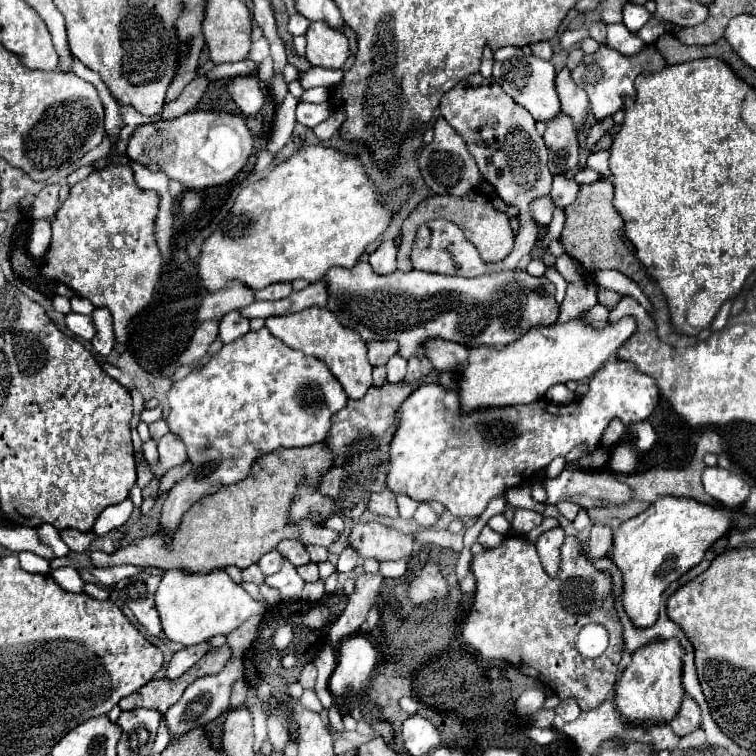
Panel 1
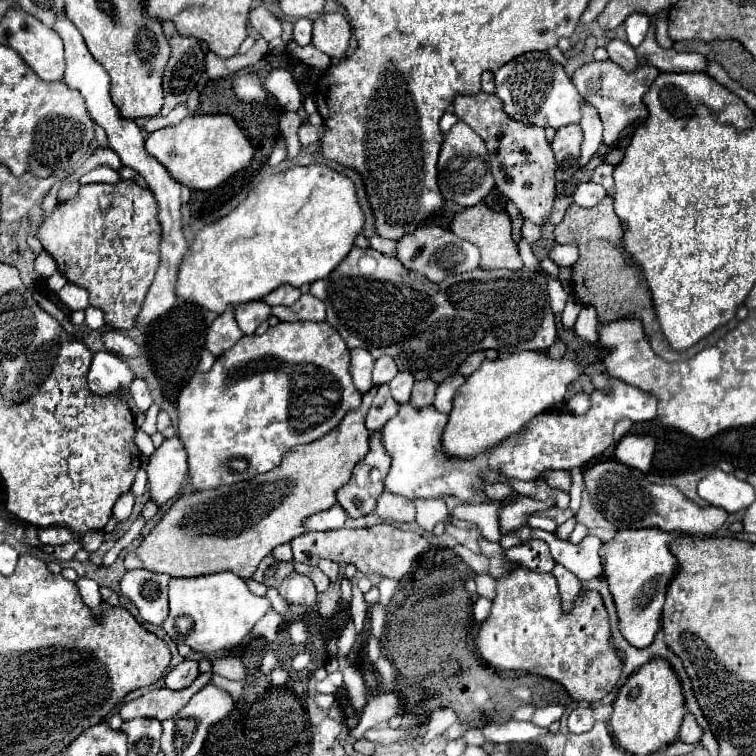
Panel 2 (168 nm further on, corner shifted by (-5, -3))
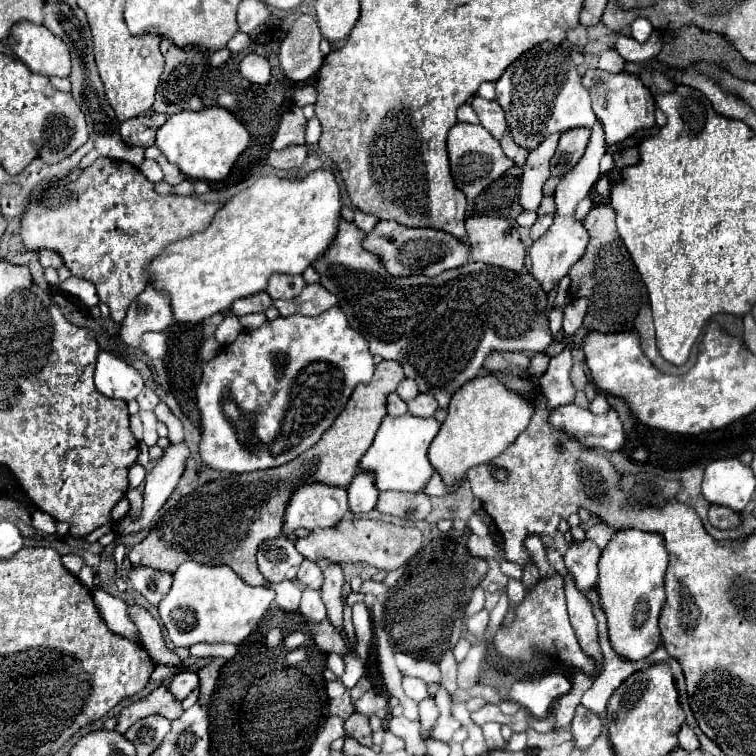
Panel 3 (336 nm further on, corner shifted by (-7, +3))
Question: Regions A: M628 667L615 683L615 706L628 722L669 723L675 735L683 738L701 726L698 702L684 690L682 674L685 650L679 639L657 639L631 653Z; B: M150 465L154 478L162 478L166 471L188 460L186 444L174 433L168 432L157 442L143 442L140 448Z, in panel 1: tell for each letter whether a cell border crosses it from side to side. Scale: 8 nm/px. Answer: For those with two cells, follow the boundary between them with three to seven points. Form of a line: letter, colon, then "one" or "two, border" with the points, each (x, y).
A: two, border (686, 693), (682, 697), (678, 710), (669, 722)
B: two, border (157, 442), (158, 460), (153, 465), (150, 465)

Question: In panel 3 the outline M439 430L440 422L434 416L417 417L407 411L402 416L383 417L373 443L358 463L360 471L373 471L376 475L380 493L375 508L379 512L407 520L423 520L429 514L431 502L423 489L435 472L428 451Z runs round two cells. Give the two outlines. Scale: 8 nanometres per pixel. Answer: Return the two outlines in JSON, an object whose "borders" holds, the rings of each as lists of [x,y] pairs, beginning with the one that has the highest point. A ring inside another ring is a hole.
{"borders":[[[[409,411],[397,417],[386,415],[375,433],[369,450],[359,461],[358,469],[373,471],[380,491],[422,492],[435,472],[429,460],[428,451],[439,430],[440,422],[434,416],[417,417]]],[[[380,491],[375,508],[382,514],[399,516],[407,520],[423,520],[431,510],[425,492]]]]}

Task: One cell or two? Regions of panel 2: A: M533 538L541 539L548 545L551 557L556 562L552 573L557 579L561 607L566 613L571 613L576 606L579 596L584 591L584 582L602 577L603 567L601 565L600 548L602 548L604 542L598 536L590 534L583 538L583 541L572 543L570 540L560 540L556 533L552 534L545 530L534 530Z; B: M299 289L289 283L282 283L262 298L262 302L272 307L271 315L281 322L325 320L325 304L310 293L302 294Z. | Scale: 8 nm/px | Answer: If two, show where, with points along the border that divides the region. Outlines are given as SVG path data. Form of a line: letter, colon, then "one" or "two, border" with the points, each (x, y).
A: two, border (556, 564), (558, 563), (568, 569), (583, 583)
B: two, border (302, 294), (293, 304), (279, 304), (272, 307)

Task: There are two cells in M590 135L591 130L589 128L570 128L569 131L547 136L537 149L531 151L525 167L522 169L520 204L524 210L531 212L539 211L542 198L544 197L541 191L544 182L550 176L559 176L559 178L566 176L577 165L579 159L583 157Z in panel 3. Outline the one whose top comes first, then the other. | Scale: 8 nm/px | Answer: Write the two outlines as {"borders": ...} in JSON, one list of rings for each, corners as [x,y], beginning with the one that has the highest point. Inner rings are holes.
{"borders":[[[[570,128],[560,133],[556,152],[550,160],[550,176],[566,176],[577,165],[589,143],[589,128]]],[[[560,133],[547,136],[532,150],[522,169],[520,204],[526,211],[538,212],[544,195],[542,187],[550,177],[550,160],[556,152]]]]}

